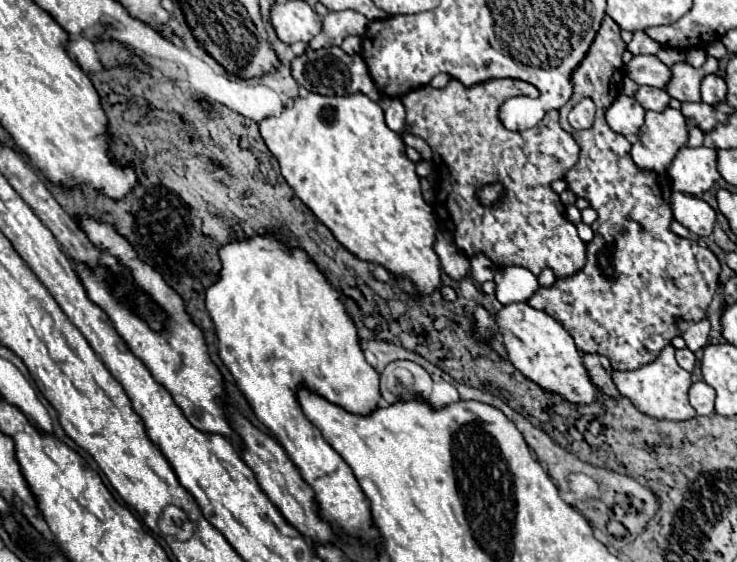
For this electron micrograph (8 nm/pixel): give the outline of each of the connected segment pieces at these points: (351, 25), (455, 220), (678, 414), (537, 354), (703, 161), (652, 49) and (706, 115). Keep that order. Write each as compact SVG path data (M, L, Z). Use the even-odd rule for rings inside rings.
M351 9L329 13L323 17L323 29L319 37L311 41L311 47L321 49L321 47L331 47L331 45L341 45L341 41L349 35L363 35L367 25L369 25L367 17Z
M511 77L483 81L483 85L471 85L471 89L467 89L461 81L451 79L443 89L433 89L431 85L413 89L403 95L401 101L407 113L409 133L421 137L433 149L433 163L439 173L441 189L433 201L433 211L439 217L439 227L451 233L455 245L467 257L485 253L499 269L517 265L529 269L533 275L539 275L543 269L551 269L555 277L571 277L583 269L587 261L585 243L579 239L575 225L567 219L565 207L559 201L559 195L553 193L551 183L561 179L575 165L579 159L579 145L575 145L575 139L559 127L559 113L555 109L547 111L543 121L523 131L523 135L505 129L499 119L499 107L513 95L539 95L539 89L527 81L515 81ZM495 181L505 185L505 195L501 197L501 203L485 207L477 199L477 189Z
M667 345L659 357L635 371L615 371L613 383L617 391L627 397L641 413L647 413L655 419L669 419L669 421L685 421L695 417L695 409L689 405L687 391L691 387L691 375L681 369L675 361L673 345Z
M527 303L505 305L497 313L497 331L503 337L503 345L509 361L531 381L551 393L559 393L571 403L589 405L595 401L597 391L589 379L589 373L583 365L581 353L577 351L573 337L563 329L559 321L549 317L543 311L533 309Z
M705 145L679 149L667 169L673 189L687 195L703 195L719 179L715 161L715 149L709 149Z
M635 31L631 43L627 45L627 49L629 49L633 55L647 55L647 53L649 53L649 55L655 55L655 53L661 49L661 45L655 43L653 39L649 39L643 31Z
M699 101L699 103L683 103L681 107L681 113L683 117L687 119L689 117L689 125L695 125L699 129L703 129L705 133L715 129L717 125L717 113L711 105Z

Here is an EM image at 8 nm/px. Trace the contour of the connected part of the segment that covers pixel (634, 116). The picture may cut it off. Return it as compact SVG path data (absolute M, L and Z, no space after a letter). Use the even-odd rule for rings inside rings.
M619 95L607 111L607 123L615 133L633 137L643 125L643 115L645 115L645 109L637 103L635 97Z

